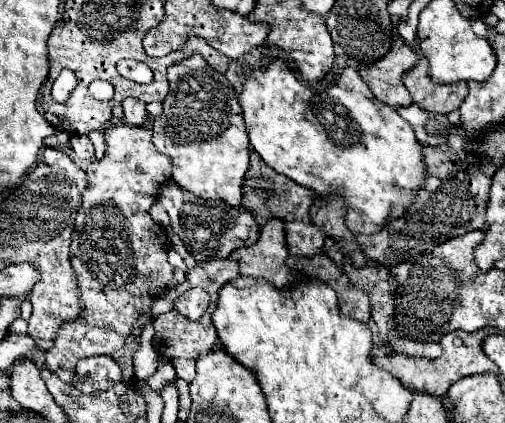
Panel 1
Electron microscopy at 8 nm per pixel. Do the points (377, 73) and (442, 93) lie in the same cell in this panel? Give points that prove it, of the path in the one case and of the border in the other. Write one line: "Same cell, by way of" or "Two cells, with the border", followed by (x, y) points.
Two cells, with the border (413, 103), (411, 94), (406, 86), (403, 85), (401, 79), (406, 72), (409, 72), (418, 63), (420, 56)

